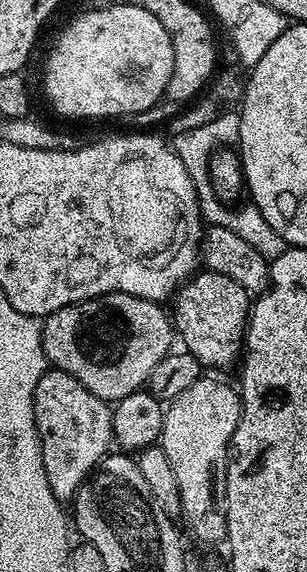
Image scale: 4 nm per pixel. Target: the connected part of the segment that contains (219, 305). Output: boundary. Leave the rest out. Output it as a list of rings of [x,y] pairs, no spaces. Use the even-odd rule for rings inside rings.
[[[205,268],[203,271],[197,271],[176,290],[174,296],[170,301],[170,316],[172,318],[172,323],[175,329],[175,332],[178,334],[179,340],[180,337],[184,340],[183,348],[190,355],[194,355],[194,359],[200,361],[201,366],[210,368],[212,371],[220,371],[216,369],[228,369],[232,364],[235,366],[237,362],[241,360],[242,354],[244,352],[244,332],[248,330],[248,314],[250,312],[250,294],[244,290],[242,283],[234,283],[234,279],[229,279],[226,275],[218,275],[213,271],[213,269]]]

